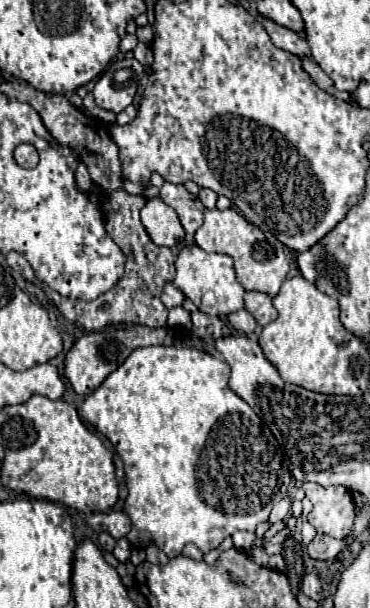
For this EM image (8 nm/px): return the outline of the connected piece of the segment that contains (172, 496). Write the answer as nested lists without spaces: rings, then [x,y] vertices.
[[[155,345],[155,347],[141,347],[135,349],[123,365],[119,365],[103,383],[99,389],[95,389],[83,403],[81,407],[81,415],[85,421],[89,421],[99,433],[103,433],[115,447],[115,451],[119,453],[123,467],[125,467],[125,483],[127,483],[127,499],[125,499],[125,507],[123,511],[129,515],[133,527],[127,535],[129,543],[135,549],[145,549],[149,545],[155,545],[159,549],[163,549],[167,553],[169,559],[181,555],[183,547],[187,543],[193,543],[199,547],[201,553],[207,553],[211,549],[217,549],[225,537],[233,535],[233,531],[237,529],[245,529],[245,531],[255,531],[255,527],[263,521],[269,519],[269,513],[273,509],[275,503],[279,503],[285,495],[289,485],[281,487],[279,481],[279,471],[283,467],[283,451],[279,449],[279,445],[271,445],[271,437],[265,433],[261,419],[255,415],[255,411],[239,397],[235,395],[227,381],[229,381],[229,365],[205,351],[197,351],[197,349],[189,349],[189,347],[173,347],[173,345]]]

